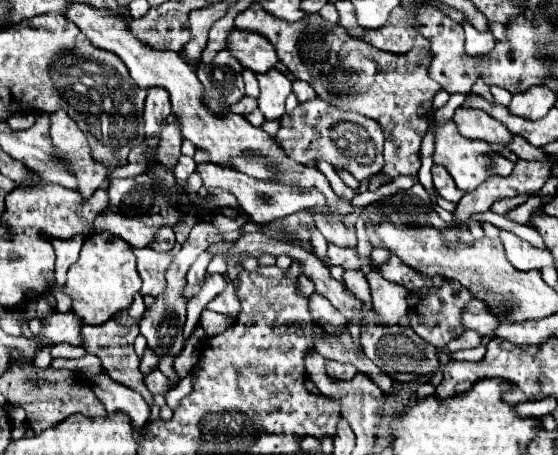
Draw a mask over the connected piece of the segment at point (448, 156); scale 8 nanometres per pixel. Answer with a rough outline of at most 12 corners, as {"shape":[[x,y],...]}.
{"shape":[[454,121],[436,125],[434,163],[470,193],[512,163],[486,141],[458,133]]}

